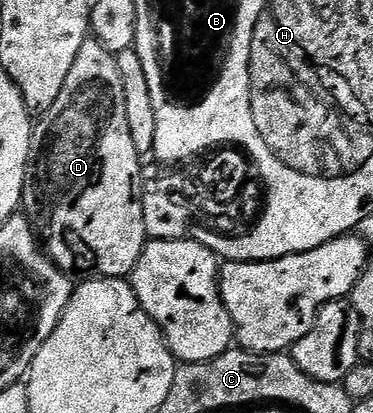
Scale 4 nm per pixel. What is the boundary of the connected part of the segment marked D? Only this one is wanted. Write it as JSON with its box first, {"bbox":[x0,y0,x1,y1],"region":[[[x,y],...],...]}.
{"bbox":[23,37,149,279],"region":[[[89,37],[85,39],[82,49],[78,49],[78,57],[74,57],[74,65],[70,65],[70,77],[66,77],[66,85],[62,85],[62,93],[58,93],[58,101],[54,101],[54,105],[50,105],[50,109],[39,116],[38,122],[32,128],[28,173],[24,176],[23,214],[27,215],[35,234],[39,238],[40,235],[44,238],[43,250],[61,272],[85,271],[83,273],[85,276],[102,279],[123,279],[131,276],[138,257],[142,257],[145,243],[149,242],[146,221],[142,221],[140,163],[142,163],[142,156],[138,153],[138,149],[134,149],[134,141],[130,137],[130,124],[126,122],[126,93],[122,93],[122,76],[118,73],[116,56],[111,55],[96,39]]]}

